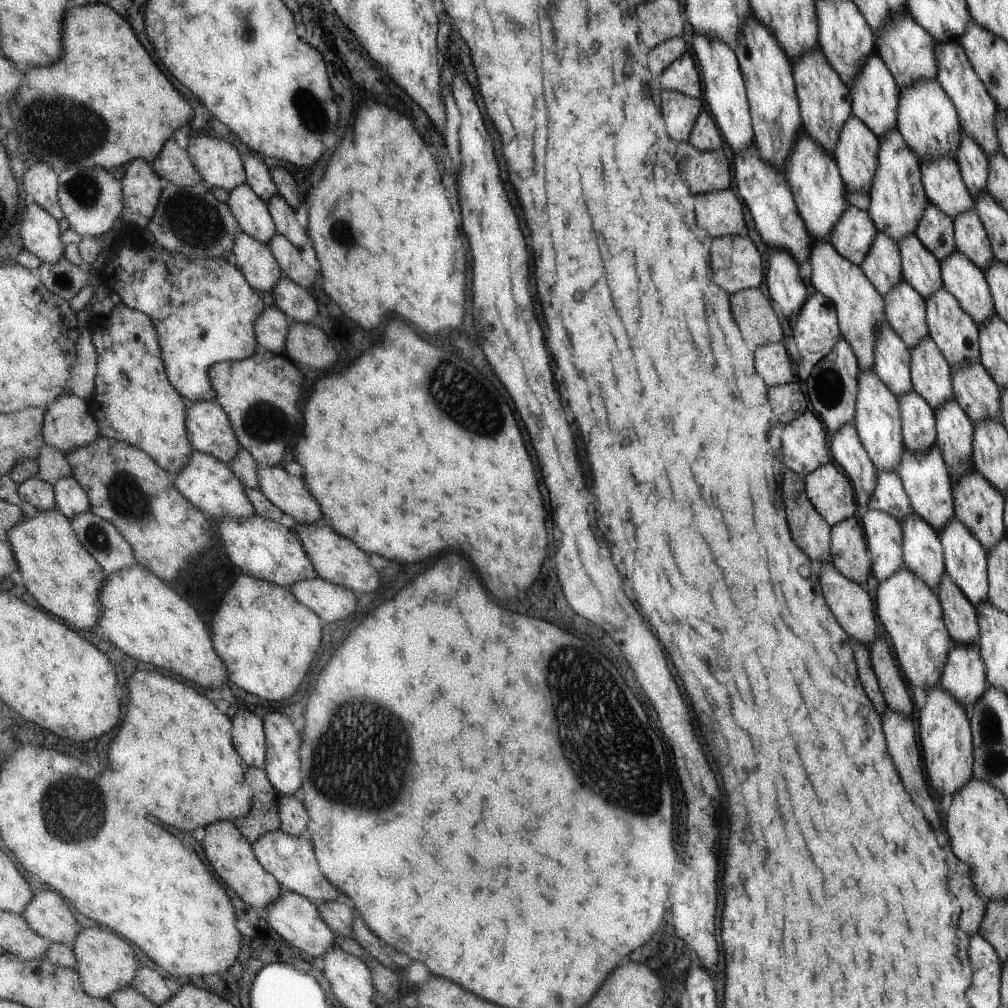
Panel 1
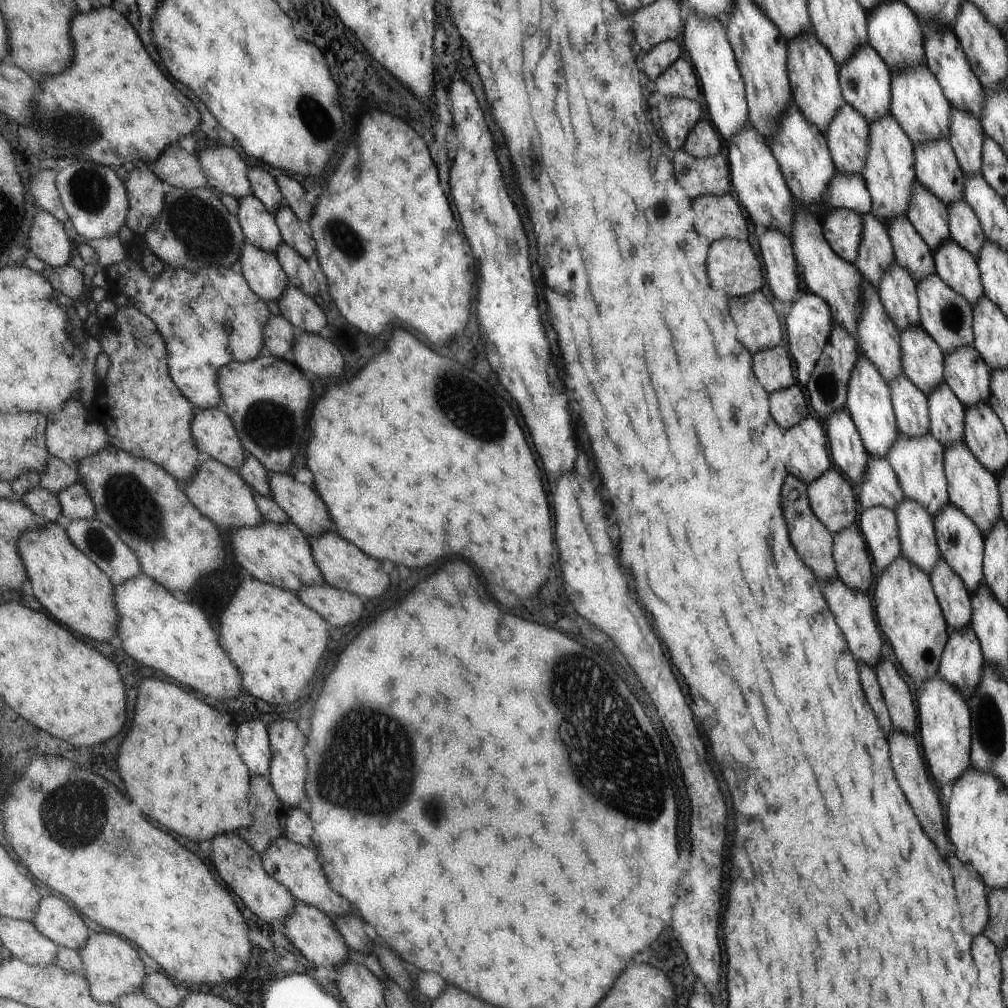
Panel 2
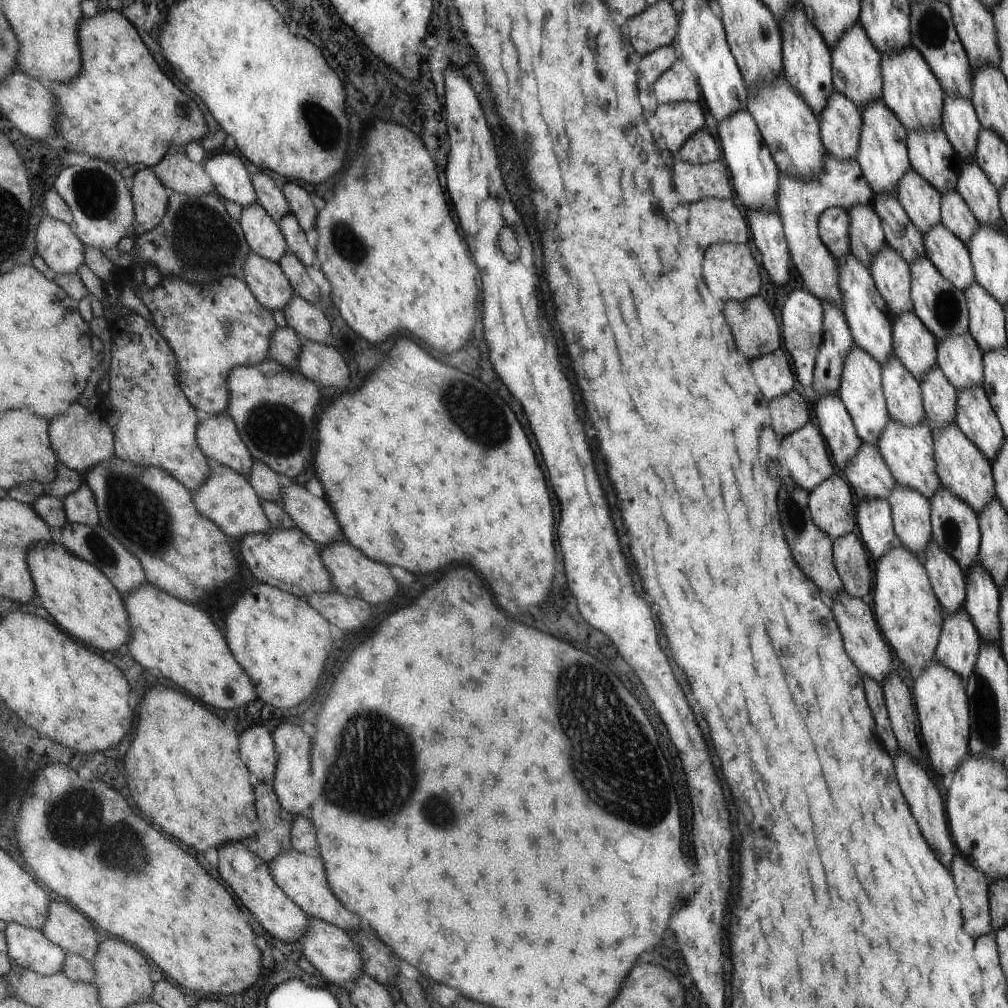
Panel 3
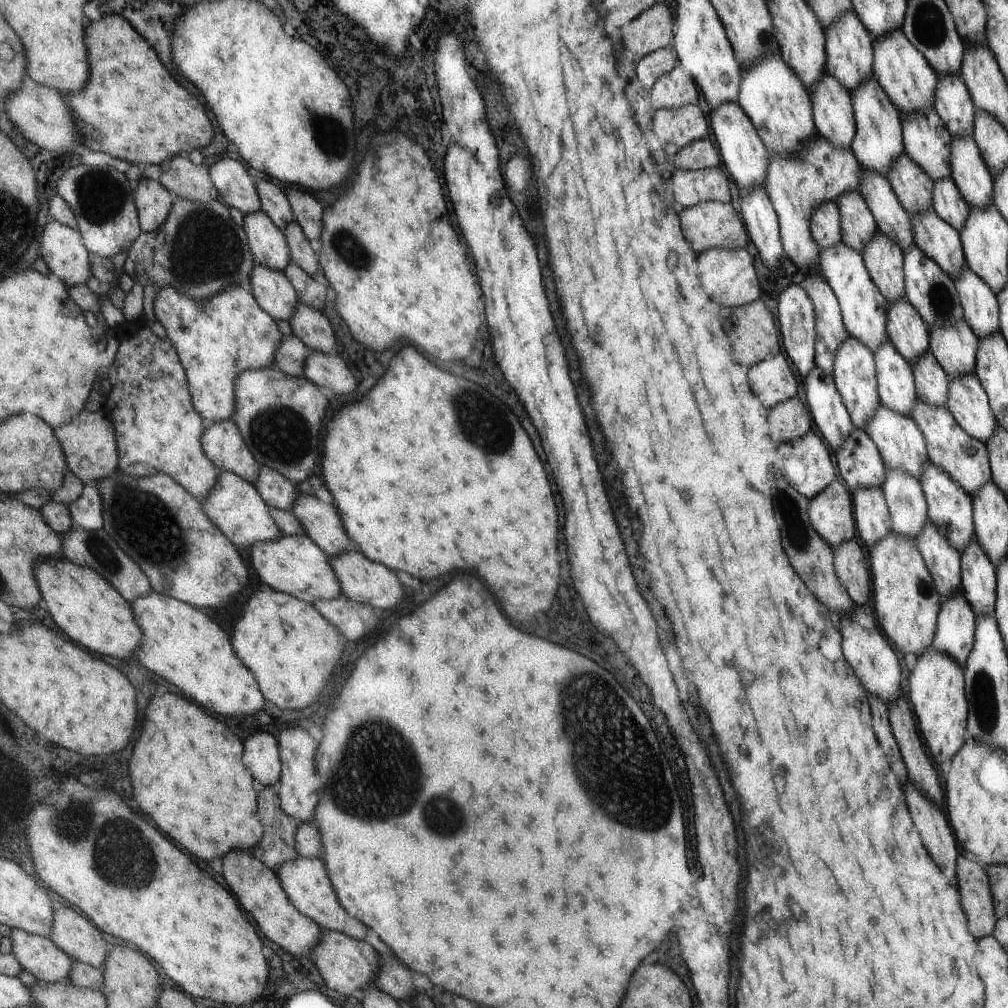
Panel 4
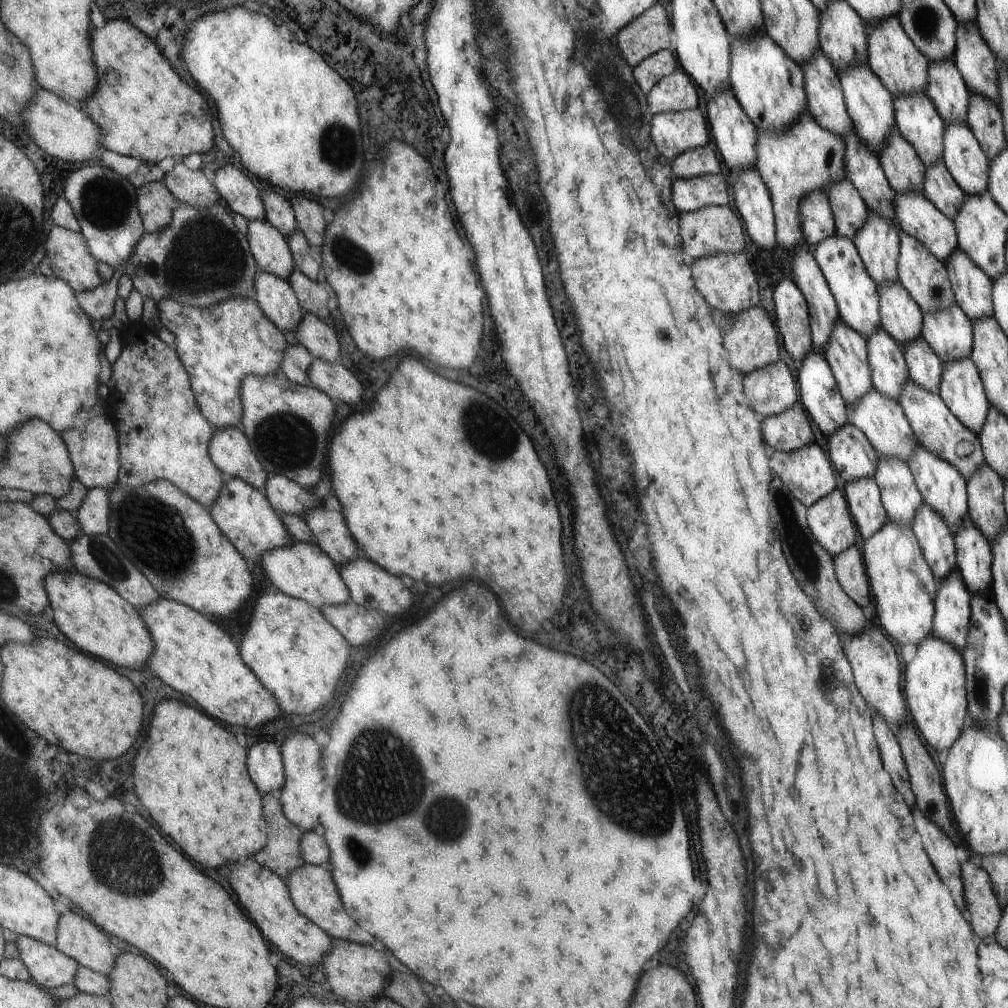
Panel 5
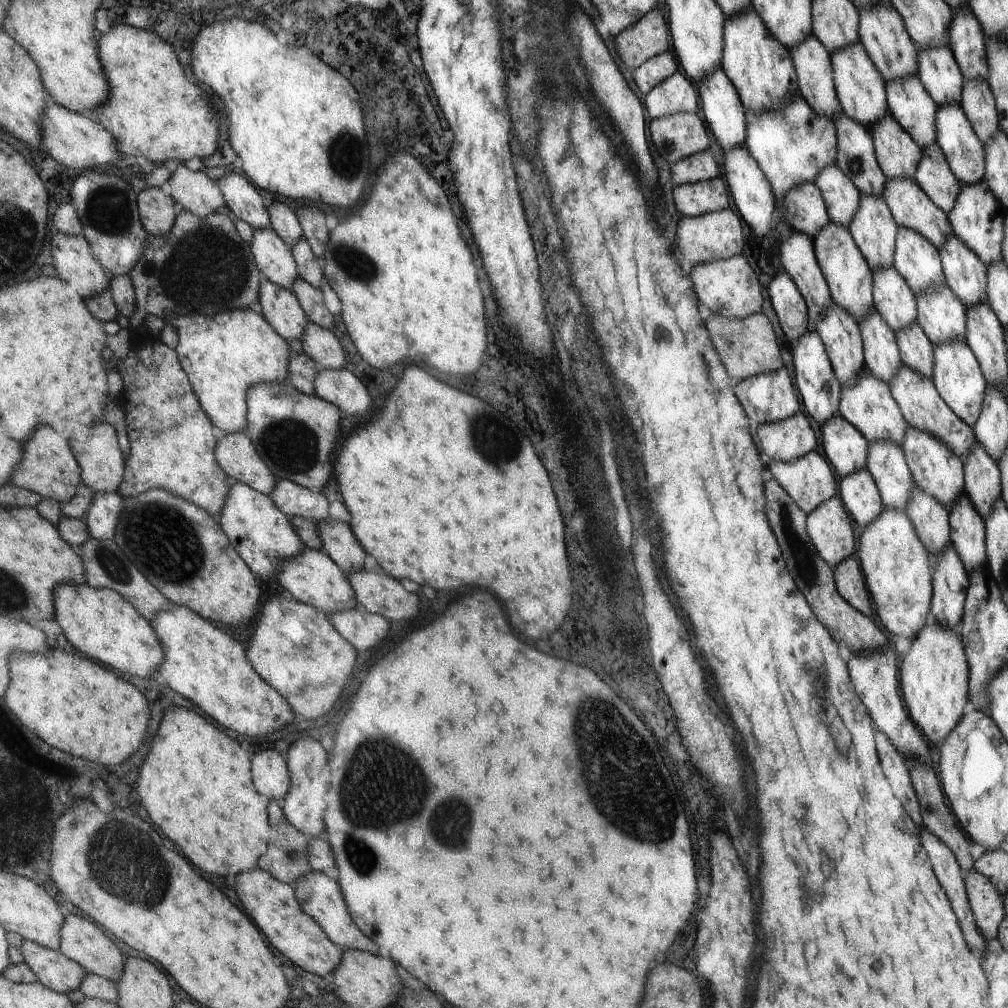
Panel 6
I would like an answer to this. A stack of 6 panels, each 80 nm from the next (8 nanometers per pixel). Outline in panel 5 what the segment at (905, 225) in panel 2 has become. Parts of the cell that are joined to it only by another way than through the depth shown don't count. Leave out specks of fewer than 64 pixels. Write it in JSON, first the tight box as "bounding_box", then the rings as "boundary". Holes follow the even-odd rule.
{"bounding_box":[843,130,897,226],"boundary":[[[852,130],[843,137],[846,180],[851,181],[862,195],[869,211],[897,226],[894,214],[896,194],[888,182],[878,156],[866,149]]]}

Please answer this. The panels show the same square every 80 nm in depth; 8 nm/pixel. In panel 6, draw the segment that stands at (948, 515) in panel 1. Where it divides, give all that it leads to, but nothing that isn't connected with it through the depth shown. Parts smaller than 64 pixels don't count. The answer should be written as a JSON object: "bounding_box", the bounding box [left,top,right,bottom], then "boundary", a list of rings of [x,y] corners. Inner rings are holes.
{"bounding_box":[838,368,908,448],"boundary":[[[866,368],[853,385],[841,387],[838,414],[860,431],[869,444],[888,442],[901,448],[908,426],[906,419],[903,418],[901,408],[895,402],[887,384],[873,376]]]}

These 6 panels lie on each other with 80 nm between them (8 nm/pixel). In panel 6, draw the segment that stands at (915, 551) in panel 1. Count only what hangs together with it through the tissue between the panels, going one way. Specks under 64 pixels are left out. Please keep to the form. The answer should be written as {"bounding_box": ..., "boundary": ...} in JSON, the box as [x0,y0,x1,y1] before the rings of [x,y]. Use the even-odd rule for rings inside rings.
{"bounding_box":[866,443,915,512],"boundary":[[[870,443],[867,447],[866,469],[877,483],[882,506],[905,512],[915,484],[903,450],[894,443]]]}

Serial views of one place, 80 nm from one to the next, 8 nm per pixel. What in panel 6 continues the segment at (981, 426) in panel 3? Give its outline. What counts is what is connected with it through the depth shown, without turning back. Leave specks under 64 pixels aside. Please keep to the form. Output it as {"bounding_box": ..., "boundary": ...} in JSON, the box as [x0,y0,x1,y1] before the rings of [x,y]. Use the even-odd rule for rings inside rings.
{"bounding_box":[933,339,987,427],"boundary":[[[963,339],[937,345],[933,344],[934,368],[933,384],[943,402],[947,403],[952,411],[967,426],[972,427],[978,420],[982,410],[982,398],[987,392],[986,379],[982,374],[978,359],[974,357],[973,351]]]}

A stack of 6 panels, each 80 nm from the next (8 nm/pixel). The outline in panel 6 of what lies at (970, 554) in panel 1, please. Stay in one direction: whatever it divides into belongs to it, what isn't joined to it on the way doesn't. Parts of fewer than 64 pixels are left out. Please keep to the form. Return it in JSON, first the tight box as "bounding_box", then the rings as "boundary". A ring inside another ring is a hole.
{"bounding_box":[901,426,965,514],"boundary":[[[907,426],[901,449],[905,454],[907,466],[910,467],[910,473],[913,475],[914,484],[943,504],[950,514],[950,508],[964,492],[965,472],[962,470],[962,462],[950,450],[949,444],[943,443],[938,436]]]}

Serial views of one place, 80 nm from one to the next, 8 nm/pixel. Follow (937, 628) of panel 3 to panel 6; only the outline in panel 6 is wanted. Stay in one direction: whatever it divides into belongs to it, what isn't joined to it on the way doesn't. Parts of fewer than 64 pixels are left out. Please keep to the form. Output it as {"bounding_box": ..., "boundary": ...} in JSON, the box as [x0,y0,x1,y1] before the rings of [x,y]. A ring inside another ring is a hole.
{"bounding_box":[856,507,931,640],"boundary":[[[883,507],[878,517],[875,517],[874,521],[871,521],[860,533],[856,557],[862,562],[862,571],[866,575],[871,598],[874,598],[877,607],[878,613],[875,617],[892,636],[905,636],[911,640],[924,627],[925,616],[930,609],[929,598],[931,598],[931,572],[929,572],[925,549],[909,516],[903,511]]]}

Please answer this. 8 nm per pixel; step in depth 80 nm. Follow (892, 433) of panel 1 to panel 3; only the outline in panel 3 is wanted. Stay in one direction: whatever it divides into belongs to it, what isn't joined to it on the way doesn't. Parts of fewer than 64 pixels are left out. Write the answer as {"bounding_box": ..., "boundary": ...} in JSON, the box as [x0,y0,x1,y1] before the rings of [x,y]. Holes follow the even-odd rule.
{"bounding_box":[838,346,889,446],"boundary":[[[853,346],[844,359],[838,397],[842,399],[843,406],[853,419],[858,437],[863,443],[877,446],[876,443],[886,428],[889,416],[882,386],[881,366],[867,351],[857,346]]]}

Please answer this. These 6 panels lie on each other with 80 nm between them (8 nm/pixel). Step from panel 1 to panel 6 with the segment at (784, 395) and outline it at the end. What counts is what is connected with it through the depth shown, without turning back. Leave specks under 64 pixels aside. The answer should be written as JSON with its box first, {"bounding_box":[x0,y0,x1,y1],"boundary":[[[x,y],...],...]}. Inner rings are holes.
{"bounding_box":[755,411,817,462],"boundary":[[[801,411],[782,421],[759,424],[755,436],[769,458],[785,462],[809,453],[817,442],[811,424]]]}

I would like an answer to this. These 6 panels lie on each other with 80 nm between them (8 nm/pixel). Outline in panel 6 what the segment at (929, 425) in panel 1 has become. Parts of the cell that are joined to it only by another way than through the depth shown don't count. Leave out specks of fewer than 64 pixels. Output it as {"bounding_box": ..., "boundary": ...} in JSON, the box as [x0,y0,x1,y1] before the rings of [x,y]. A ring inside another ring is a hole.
{"bounding_box":[858,308,902,388],"boundary":[[[874,308],[858,324],[861,329],[865,368],[890,388],[890,380],[902,364],[897,335]]]}

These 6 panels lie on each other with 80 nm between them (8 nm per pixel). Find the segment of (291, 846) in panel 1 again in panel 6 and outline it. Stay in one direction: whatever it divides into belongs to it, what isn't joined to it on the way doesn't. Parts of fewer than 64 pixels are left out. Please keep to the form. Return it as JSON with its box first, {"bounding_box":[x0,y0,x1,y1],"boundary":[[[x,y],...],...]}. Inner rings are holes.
{"bounding_box":[293,870,378,955],"boundary":[[[311,870],[296,878],[293,887],[301,910],[314,918],[336,945],[343,949],[355,949],[377,955],[378,945],[358,929],[346,906],[341,888],[332,874]]]}

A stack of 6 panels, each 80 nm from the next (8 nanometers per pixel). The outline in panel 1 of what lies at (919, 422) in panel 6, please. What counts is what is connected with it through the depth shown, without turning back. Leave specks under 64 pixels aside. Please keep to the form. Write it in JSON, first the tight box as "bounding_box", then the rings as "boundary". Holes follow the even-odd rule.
{"bounding_box":[951,464,1006,553],"boundary":[[[973,464],[955,481],[955,486],[951,492],[953,494],[954,518],[963,523],[989,553],[990,549],[1006,534],[1004,522],[1005,498],[982,477]]]}

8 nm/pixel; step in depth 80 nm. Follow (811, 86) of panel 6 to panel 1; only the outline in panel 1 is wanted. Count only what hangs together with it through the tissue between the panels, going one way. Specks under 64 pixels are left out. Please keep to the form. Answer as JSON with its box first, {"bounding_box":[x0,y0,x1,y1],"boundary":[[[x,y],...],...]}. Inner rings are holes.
{"bounding_box":[832,117,879,194],"boundary":[[[857,117],[847,120],[832,154],[847,191],[869,194],[878,168],[879,138]]]}

